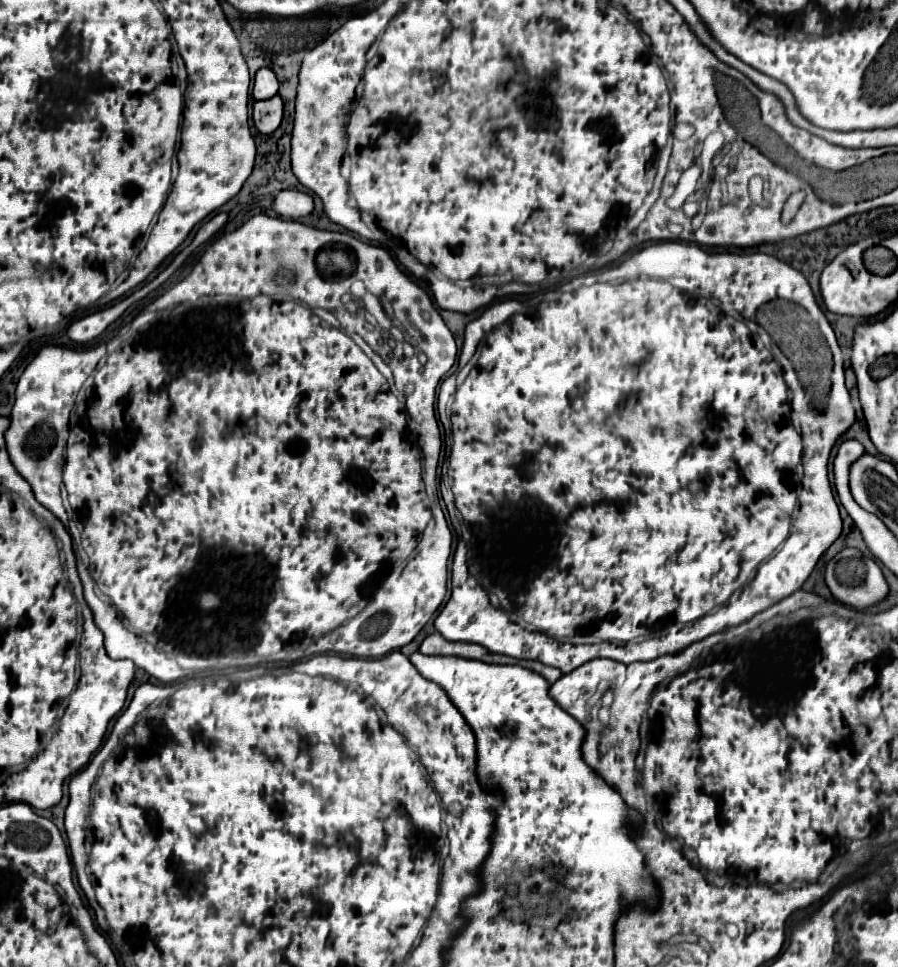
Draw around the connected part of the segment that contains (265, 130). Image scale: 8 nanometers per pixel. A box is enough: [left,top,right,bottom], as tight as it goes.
[253,95,283,135]

